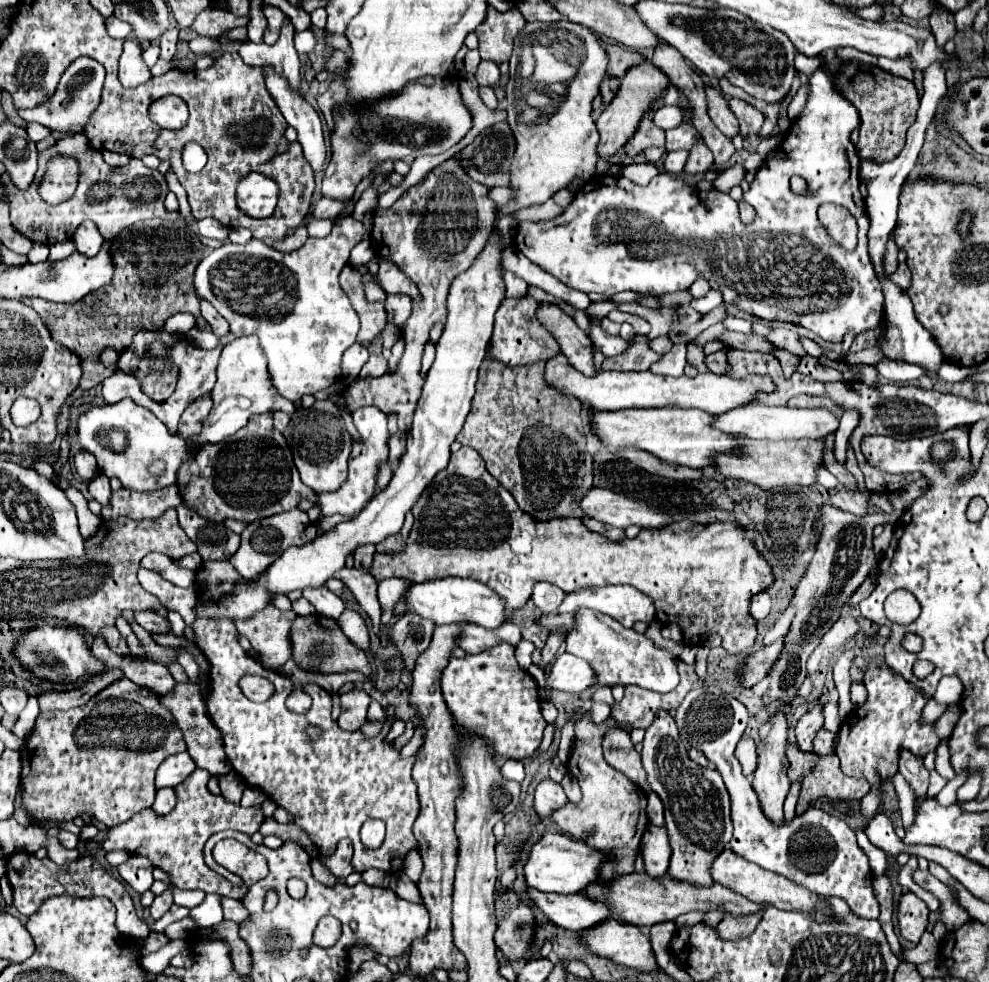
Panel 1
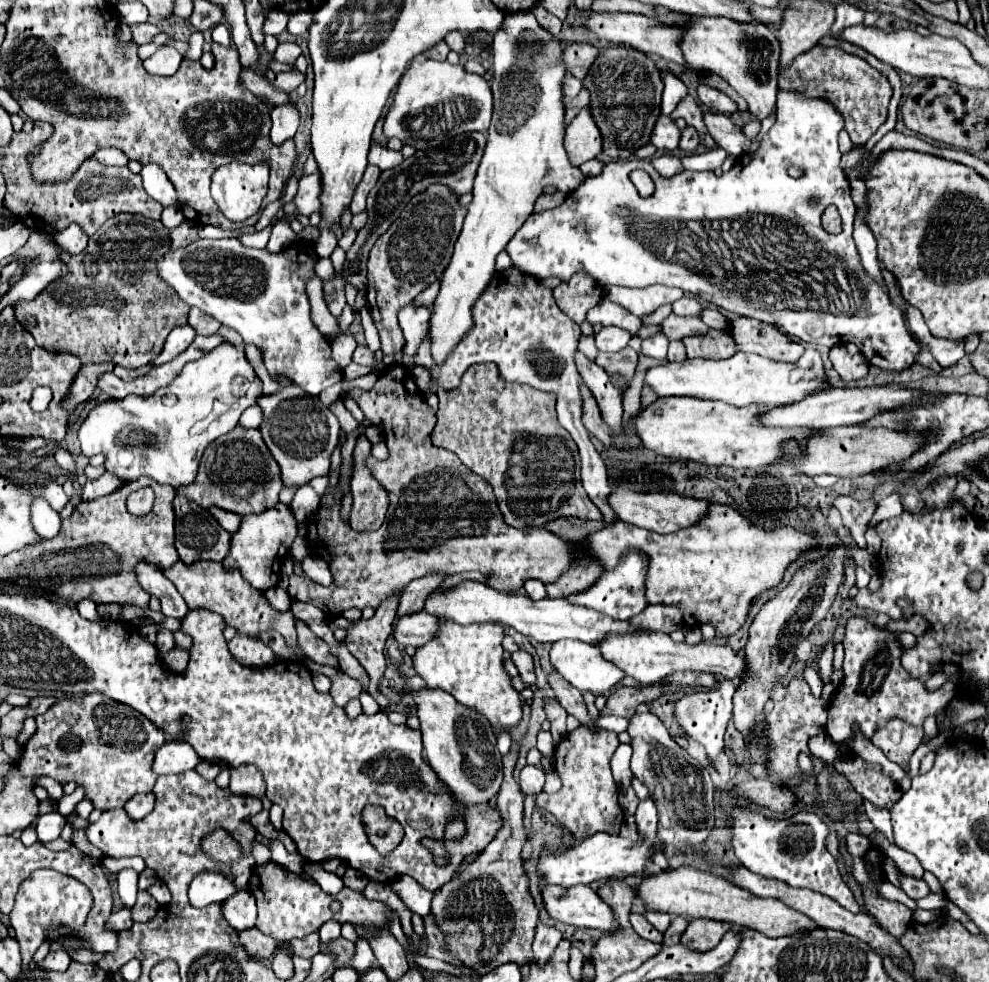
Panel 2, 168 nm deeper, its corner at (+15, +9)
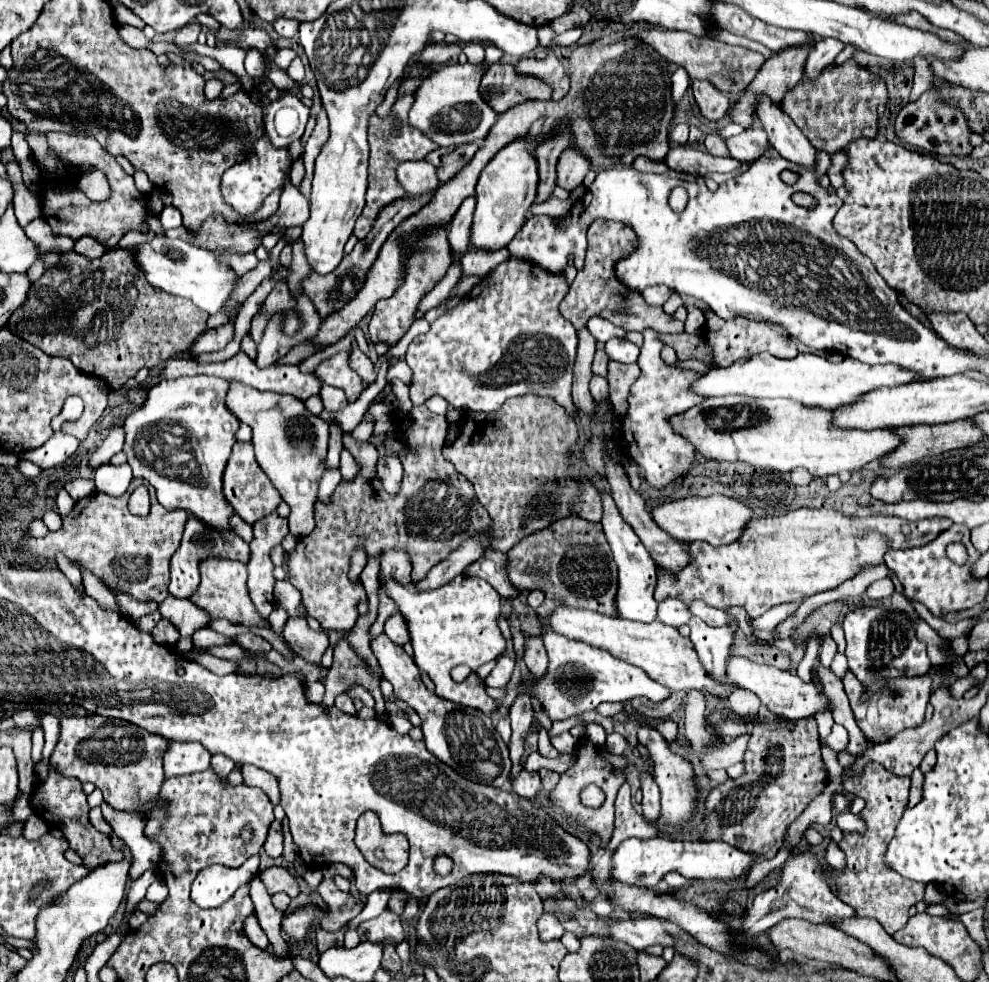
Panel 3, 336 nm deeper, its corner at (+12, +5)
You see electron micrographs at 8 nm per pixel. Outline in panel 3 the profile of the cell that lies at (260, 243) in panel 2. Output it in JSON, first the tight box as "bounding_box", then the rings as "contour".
{"bounding_box":[228,251,258,275],"contour":[[[254,251],[250,253],[234,253],[228,259],[228,265],[232,265],[232,269],[236,269],[236,275],[244,275],[246,271],[254,269],[258,265],[258,259],[254,255]]]}

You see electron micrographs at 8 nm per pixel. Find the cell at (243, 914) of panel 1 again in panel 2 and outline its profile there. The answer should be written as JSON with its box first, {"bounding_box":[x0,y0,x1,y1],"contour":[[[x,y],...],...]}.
{"bounding_box":[223,891,257,931],"contour":[[[237,891],[223,903],[223,915],[229,921],[229,925],[237,931],[253,929],[257,921],[255,897],[249,891]]]}

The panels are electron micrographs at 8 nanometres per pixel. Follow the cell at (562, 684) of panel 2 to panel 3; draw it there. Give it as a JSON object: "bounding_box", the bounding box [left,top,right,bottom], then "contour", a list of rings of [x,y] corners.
{"bounding_box":[524,637,548,677],"contour":[[[532,637],[526,641],[526,649],[524,649],[524,661],[528,665],[528,669],[536,675],[536,677],[544,677],[548,671],[548,653],[544,649],[542,637]]]}

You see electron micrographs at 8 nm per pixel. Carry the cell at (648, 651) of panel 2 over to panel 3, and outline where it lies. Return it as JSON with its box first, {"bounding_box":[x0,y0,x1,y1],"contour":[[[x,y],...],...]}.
{"bounding_box":[726,655,828,719],"contour":[[[734,655],[734,657],[728,657],[726,675],[734,685],[754,691],[760,697],[760,701],[776,715],[782,715],[788,719],[800,719],[800,717],[810,717],[824,707],[828,709],[828,699],[816,689],[816,685],[802,681],[792,671],[782,671],[782,669],[776,669],[770,665],[760,665],[760,663],[746,659],[746,657]]]}

